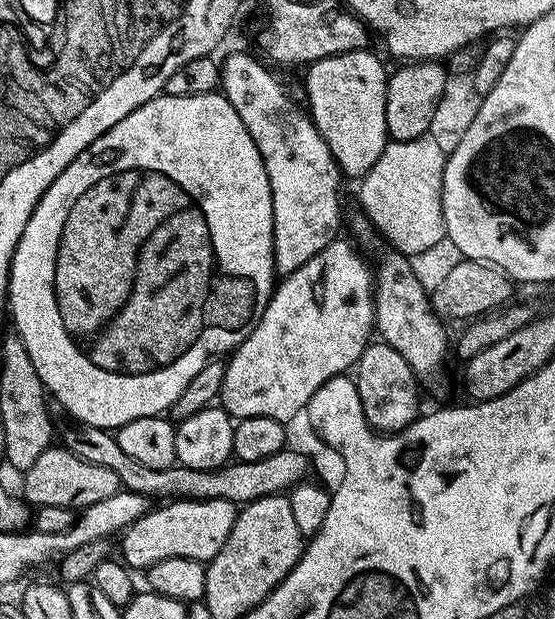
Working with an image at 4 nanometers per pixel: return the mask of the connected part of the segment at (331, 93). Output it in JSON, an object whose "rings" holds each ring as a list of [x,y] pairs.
{"rings":[[[353,50],[307,66],[304,89],[308,111],[329,145],[343,176],[358,181],[376,164],[389,140],[387,133],[388,71],[371,50]]]}

